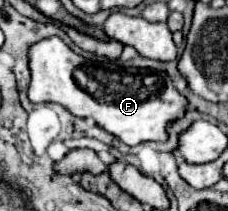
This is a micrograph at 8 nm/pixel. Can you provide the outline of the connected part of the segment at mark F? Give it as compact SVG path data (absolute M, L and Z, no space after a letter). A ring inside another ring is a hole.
M47 37L29 49L29 67L31 67L31 85L29 101L43 103L55 101L69 109L77 117L93 117L99 127L119 137L125 145L139 145L143 141L167 141L167 125L185 115L187 99L175 89L167 71L135 69L135 67L117 67L105 69L99 63L87 61L85 57L71 51L59 37Z

